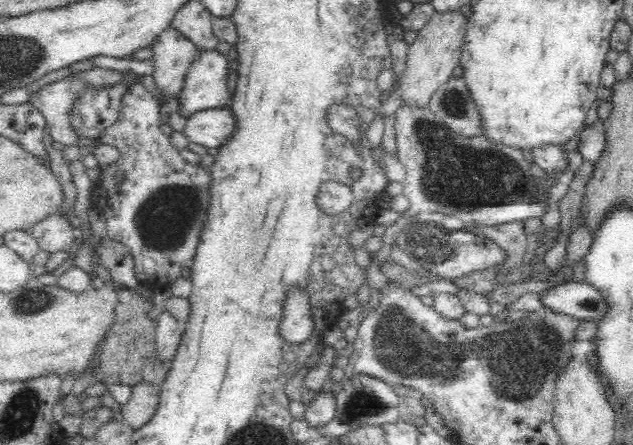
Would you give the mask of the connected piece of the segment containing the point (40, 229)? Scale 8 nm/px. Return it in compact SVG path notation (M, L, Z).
M59 213L47 216L42 222L35 224L30 232L37 240L40 250L49 253L67 253L76 239L73 226Z

